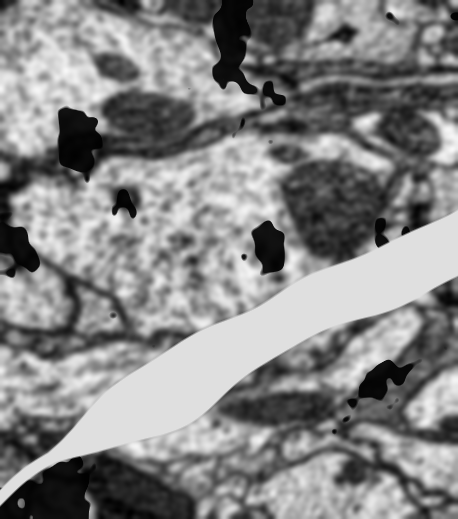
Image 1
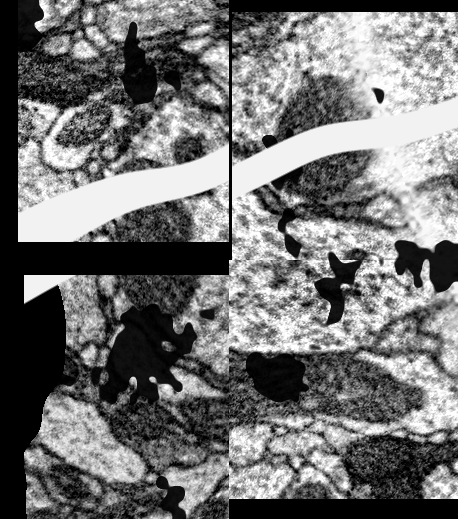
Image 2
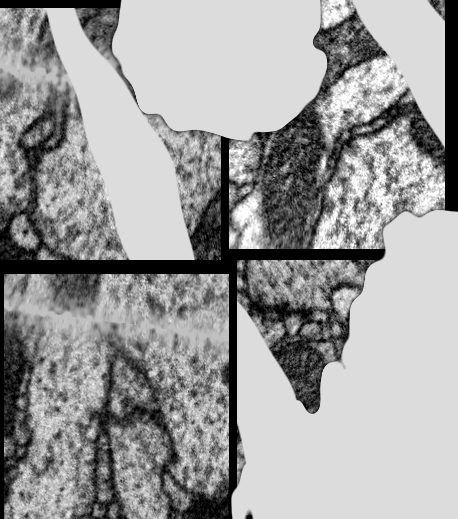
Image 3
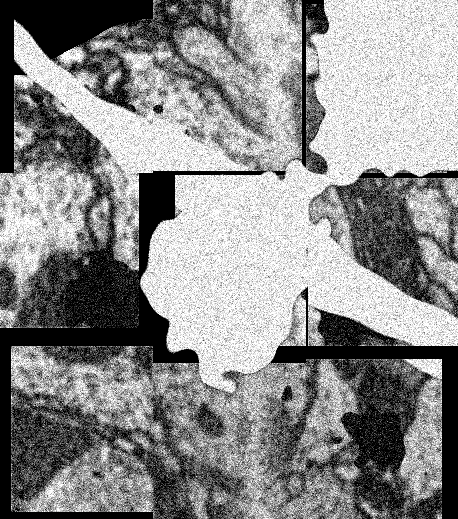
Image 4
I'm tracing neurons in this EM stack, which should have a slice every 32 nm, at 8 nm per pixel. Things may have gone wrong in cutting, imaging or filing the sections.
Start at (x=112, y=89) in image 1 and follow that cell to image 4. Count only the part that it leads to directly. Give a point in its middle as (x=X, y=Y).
(x=2, y=238)

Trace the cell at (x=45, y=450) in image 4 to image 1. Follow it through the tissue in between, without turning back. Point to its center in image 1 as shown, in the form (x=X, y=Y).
(x=330, y=20)

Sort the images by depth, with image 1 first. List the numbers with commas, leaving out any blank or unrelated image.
1, 3, 2, 4

